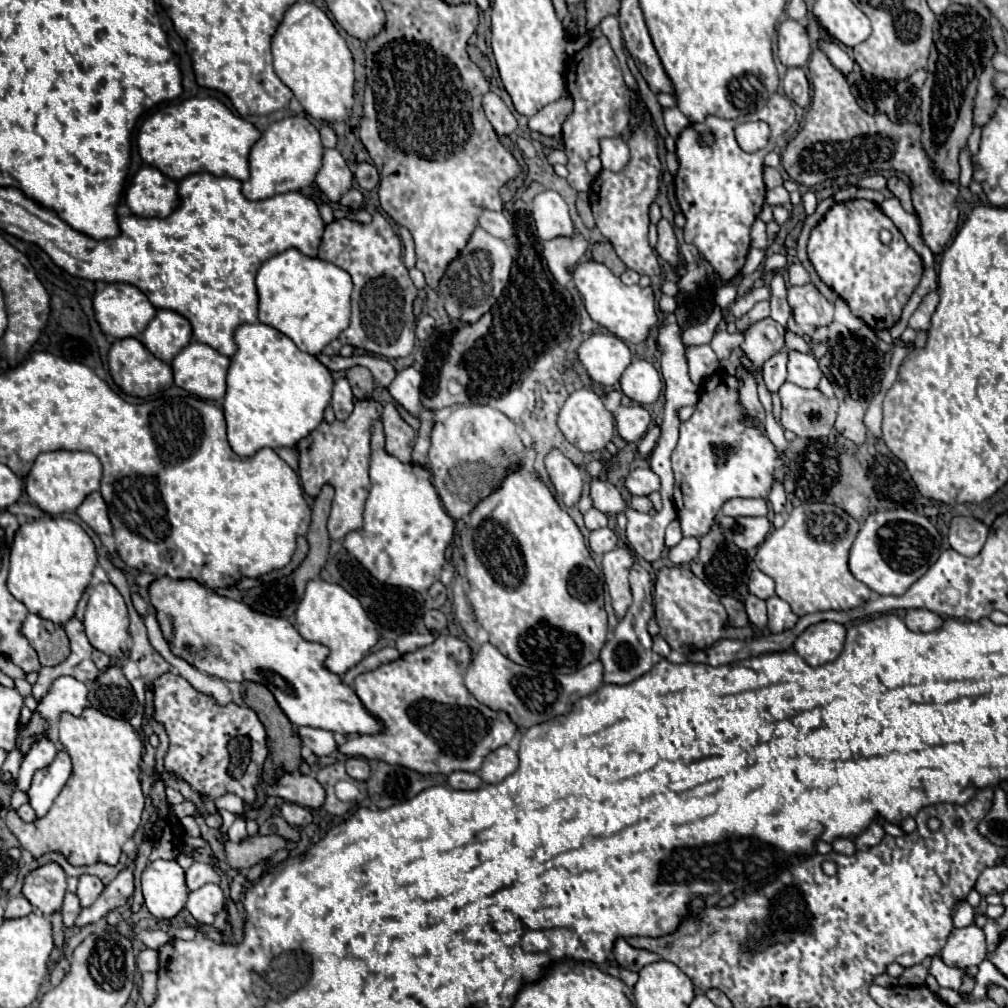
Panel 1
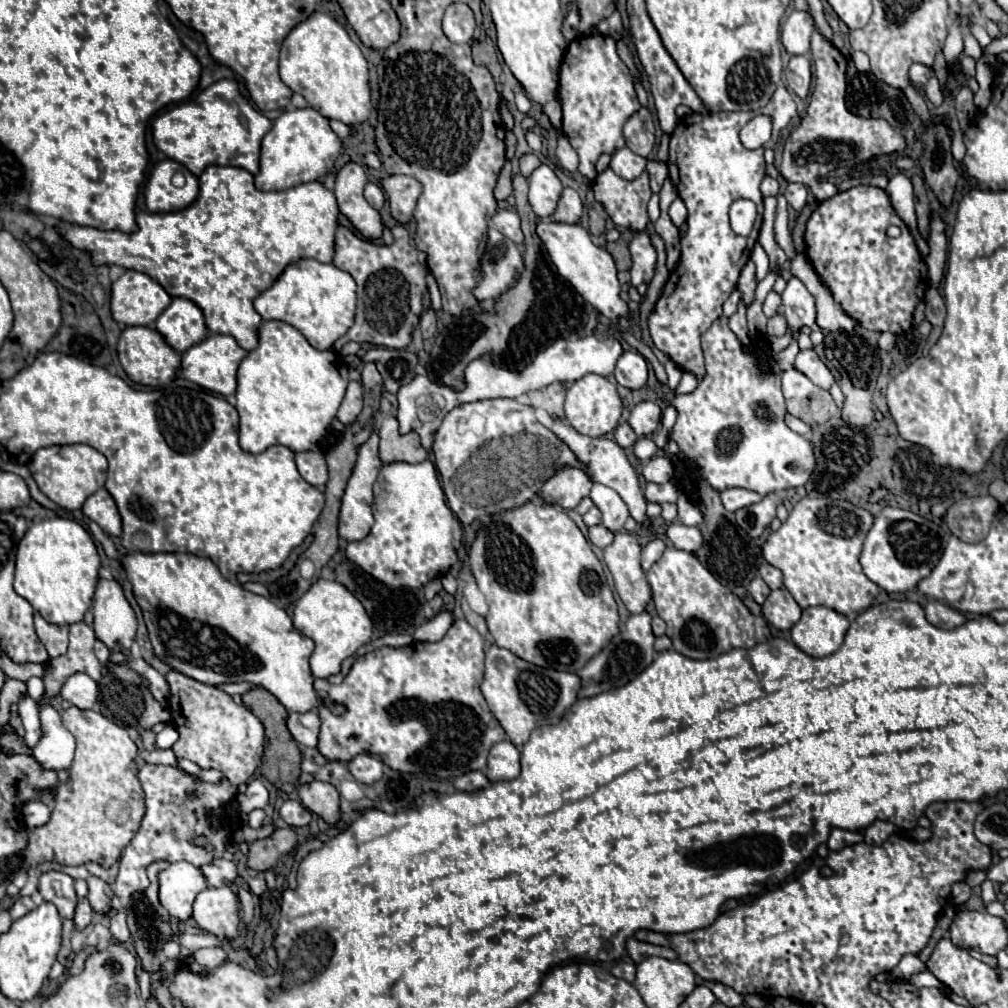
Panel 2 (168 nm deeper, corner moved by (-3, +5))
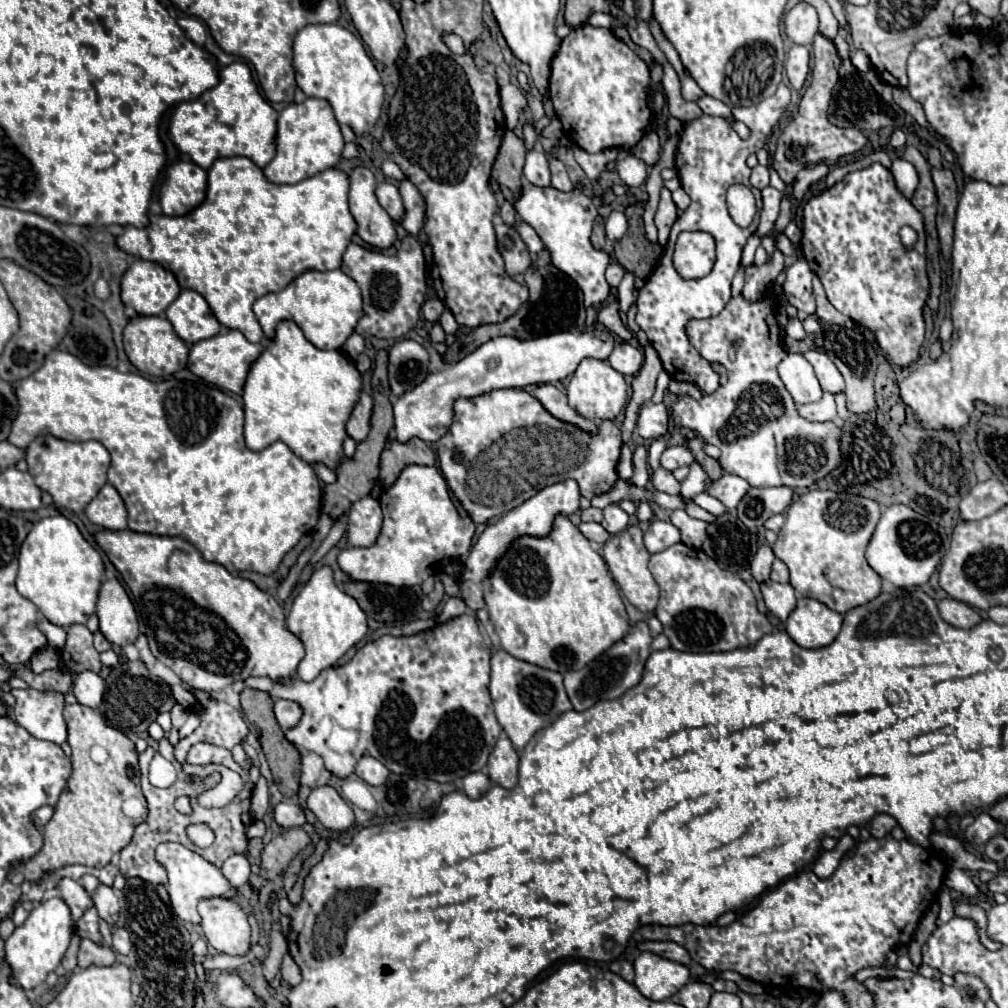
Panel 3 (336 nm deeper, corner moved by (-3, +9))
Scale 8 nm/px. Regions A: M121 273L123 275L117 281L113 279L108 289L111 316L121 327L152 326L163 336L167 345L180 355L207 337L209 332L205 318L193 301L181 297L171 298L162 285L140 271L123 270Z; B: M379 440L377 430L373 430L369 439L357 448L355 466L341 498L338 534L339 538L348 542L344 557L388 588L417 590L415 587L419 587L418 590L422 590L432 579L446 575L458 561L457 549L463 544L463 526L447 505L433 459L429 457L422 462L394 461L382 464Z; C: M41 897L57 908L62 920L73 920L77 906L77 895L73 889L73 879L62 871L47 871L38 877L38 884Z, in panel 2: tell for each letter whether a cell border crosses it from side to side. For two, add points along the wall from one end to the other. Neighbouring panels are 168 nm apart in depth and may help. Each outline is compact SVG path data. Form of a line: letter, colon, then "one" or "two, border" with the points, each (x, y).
A: two, border (172, 298), (156, 317), (153, 326)
B: two, border (382, 464), (371, 488), (370, 511), (373, 523), (361, 539), (348, 542)
C: one

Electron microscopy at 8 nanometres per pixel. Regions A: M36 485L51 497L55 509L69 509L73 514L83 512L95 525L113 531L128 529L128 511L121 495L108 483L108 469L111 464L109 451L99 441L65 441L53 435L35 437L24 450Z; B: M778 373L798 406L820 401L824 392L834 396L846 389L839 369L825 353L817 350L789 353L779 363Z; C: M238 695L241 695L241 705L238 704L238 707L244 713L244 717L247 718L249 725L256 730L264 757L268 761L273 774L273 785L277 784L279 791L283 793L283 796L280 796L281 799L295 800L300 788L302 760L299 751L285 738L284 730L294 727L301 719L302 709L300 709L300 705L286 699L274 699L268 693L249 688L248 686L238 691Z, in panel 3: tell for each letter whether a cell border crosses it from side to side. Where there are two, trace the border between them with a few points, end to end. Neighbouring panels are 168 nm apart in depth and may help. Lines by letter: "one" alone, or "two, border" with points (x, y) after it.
A: two, border (107, 483), (86, 505), (84, 511)
B: two, border (803, 353), (804, 358), (814, 370), (814, 375), (823, 392)
C: two, border (275, 699), (272, 711), (276, 718), (276, 723), (283, 730)

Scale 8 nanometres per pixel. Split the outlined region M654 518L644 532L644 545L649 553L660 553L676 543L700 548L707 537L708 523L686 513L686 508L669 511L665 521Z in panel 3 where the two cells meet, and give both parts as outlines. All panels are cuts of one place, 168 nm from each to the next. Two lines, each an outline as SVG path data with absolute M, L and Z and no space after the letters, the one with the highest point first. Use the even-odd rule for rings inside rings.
M686 508L669 511L668 519L678 527L681 533L681 542L688 547L700 548L707 537L708 523L686 513Z
M665 518L665 521L657 521L657 519L652 519L644 532L644 545L650 554L660 553L681 542L680 530L671 523L671 520Z

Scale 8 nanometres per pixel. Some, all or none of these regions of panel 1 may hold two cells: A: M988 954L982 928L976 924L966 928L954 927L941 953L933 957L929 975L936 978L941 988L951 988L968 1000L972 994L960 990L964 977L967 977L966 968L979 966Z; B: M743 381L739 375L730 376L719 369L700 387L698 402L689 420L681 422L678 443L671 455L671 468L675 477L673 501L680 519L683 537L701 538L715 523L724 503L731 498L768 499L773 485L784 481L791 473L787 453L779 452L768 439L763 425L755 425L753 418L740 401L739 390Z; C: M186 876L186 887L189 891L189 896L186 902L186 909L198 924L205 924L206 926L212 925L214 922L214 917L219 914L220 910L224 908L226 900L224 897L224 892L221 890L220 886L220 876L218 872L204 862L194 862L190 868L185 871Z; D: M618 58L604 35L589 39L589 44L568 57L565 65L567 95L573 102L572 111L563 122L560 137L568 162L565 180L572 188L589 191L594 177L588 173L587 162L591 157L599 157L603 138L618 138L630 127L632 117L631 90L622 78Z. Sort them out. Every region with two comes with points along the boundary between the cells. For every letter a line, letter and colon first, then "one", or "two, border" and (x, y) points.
A: two, border (940, 954), (941, 959), (947, 965), (961, 966), (965, 969)
B: one
C: two, border (217, 885), (209, 882), (189, 891)
D: one

